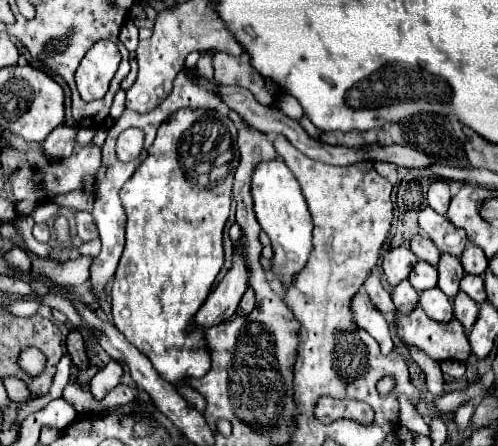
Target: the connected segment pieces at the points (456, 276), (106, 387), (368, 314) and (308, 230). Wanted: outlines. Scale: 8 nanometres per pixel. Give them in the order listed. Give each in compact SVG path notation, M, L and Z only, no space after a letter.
M442 253L442 259L440 259L440 265L438 265L438 287L446 293L446 297L452 301L458 291L460 291L460 281L464 277L464 269L462 269L462 263L458 257L452 257L448 253Z
M110 361L106 367L100 369L100 373L96 373L90 381L90 393L96 401L102 401L106 397L108 391L112 391L122 377L122 367L116 361Z
M358 293L352 301L352 313L356 317L356 323L360 323L362 329L366 329L368 333L372 333L372 337L376 337L376 341L380 343L380 349L384 355L388 355L392 351L392 337L390 337L390 327L386 323L386 319L382 317L382 313L372 305L370 297L366 293Z
M272 159L256 167L256 173L252 177L252 195L254 195L254 211L258 223L272 241L272 249L274 249L274 257L270 265L272 273L284 287L290 287L296 275L304 269L312 251L314 223L306 199L302 195L302 189L296 177L292 177L292 171L280 159Z

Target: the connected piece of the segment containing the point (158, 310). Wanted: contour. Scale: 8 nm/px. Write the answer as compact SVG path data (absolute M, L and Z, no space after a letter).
M180 109L176 115L168 117L168 121L160 125L156 141L148 149L148 157L120 191L120 199L128 215L128 225L126 247L112 279L114 325L138 351L150 357L154 369L158 369L160 377L170 385L204 377L204 373L210 371L210 349L204 339L204 329L194 325L194 315L204 305L212 291L214 279L224 265L222 233L232 203L234 173L228 173L228 177L224 177L216 189L196 189L196 185L184 177L180 161L176 161L176 145L180 145L180 137L184 137L184 133L188 133L196 121L204 121L204 109Z

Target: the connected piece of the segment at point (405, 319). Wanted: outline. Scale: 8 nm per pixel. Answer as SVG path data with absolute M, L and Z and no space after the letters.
M416 307L410 315L396 313L396 323L398 337L406 345L420 347L436 361L466 361L470 355L468 333L464 333L464 327L460 327L456 319L452 319L448 325L440 325L438 321L432 321L420 307Z

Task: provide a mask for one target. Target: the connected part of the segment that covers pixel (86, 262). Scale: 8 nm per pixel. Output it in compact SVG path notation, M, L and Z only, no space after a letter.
M30 255L30 257L32 257L32 269L38 275L46 275L52 283L62 285L62 287L64 285L74 287L88 281L90 265L94 261L94 257L86 257L86 255L80 255L66 263L56 263L50 257L38 257L38 255Z

